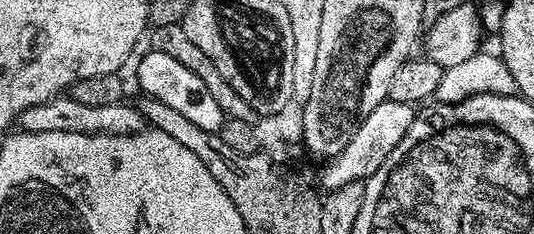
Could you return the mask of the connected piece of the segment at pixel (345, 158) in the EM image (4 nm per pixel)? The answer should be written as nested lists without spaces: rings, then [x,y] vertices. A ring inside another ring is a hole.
[[[385,99],[369,115],[363,116],[354,137],[350,137],[350,145],[346,145],[346,149],[342,149],[342,153],[335,156],[325,166],[329,167],[321,173],[320,179],[325,183],[325,188],[333,191],[350,181],[367,180],[368,176],[373,175],[378,169],[378,165],[382,165],[382,161],[386,161],[386,157],[390,157],[394,145],[398,145],[398,141],[402,141],[402,137],[406,137],[406,129],[410,129],[417,114],[417,108],[413,104]]]

